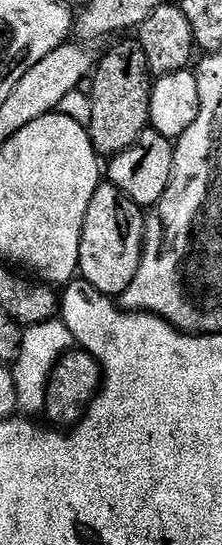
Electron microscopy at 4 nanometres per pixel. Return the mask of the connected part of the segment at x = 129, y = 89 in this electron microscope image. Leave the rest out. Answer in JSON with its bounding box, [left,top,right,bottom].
[87,43,154,159]

